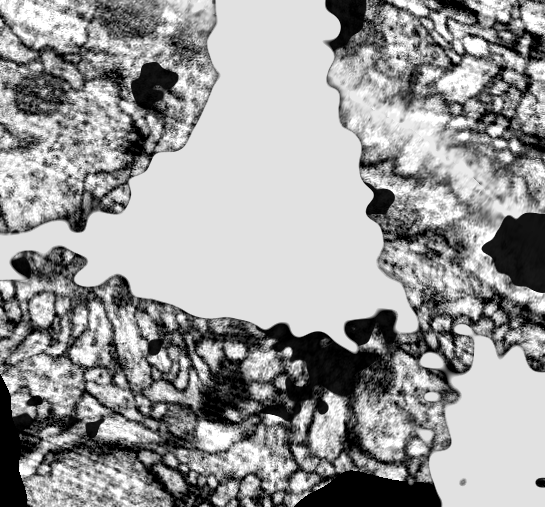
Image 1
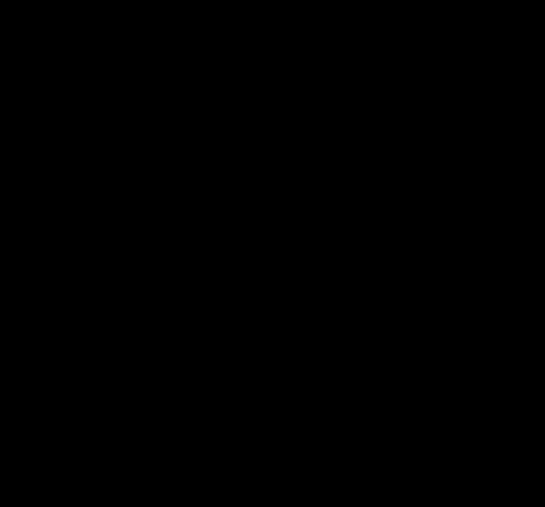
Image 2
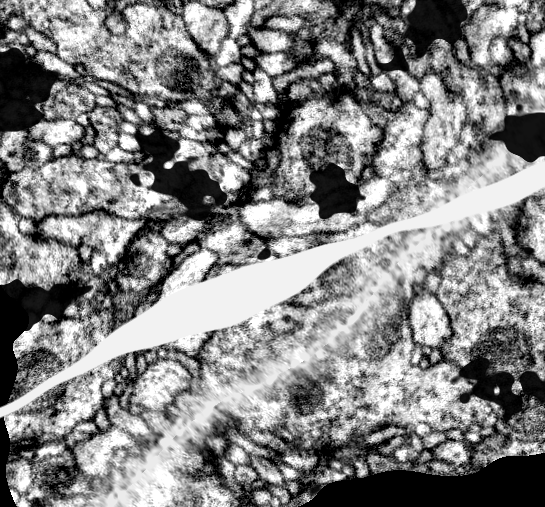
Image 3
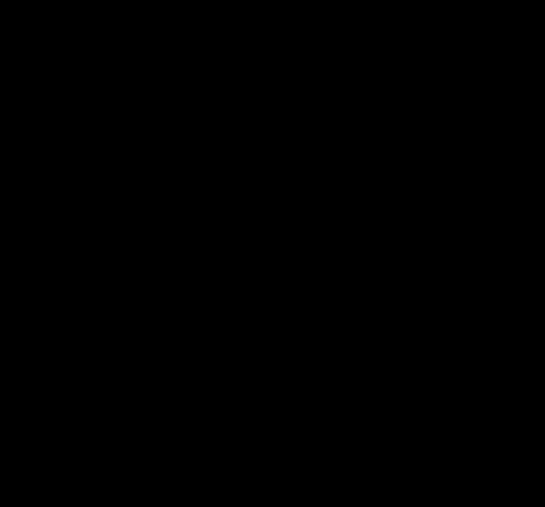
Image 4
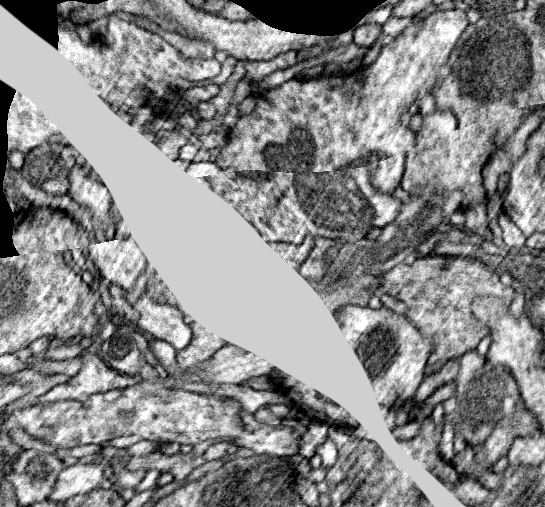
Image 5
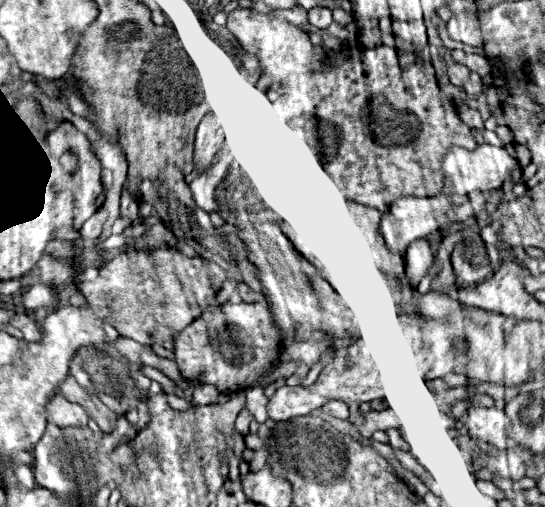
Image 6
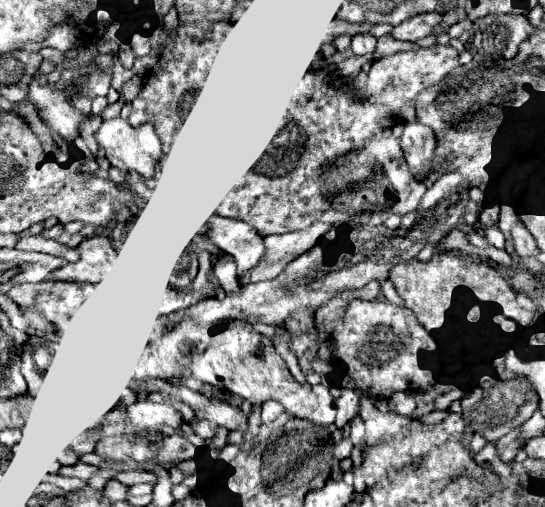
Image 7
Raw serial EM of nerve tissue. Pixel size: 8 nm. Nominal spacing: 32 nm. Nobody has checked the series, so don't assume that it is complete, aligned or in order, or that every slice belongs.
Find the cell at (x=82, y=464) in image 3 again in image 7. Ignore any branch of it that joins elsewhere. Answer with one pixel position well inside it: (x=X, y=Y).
(x=52, y=106)

